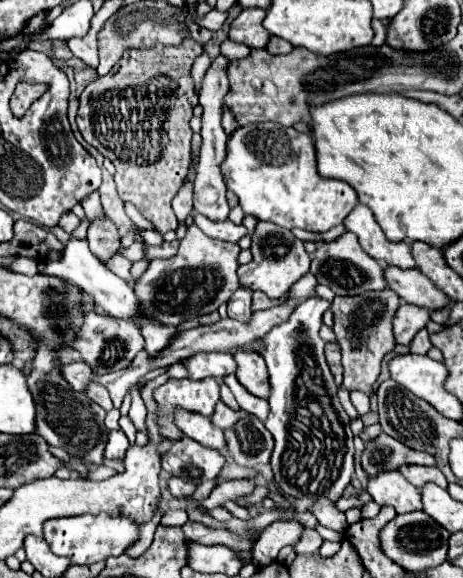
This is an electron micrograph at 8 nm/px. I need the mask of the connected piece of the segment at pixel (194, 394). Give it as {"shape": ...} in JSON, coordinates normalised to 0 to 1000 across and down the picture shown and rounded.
{"shape":[[[462,654],[445,657],[367,657],[333,675],[333,692],[341,699],[337,727],[341,744],[359,761],[389,761],[397,751],[376,734],[376,709],[393,706],[436,720],[458,720],[462,702],[475,692],[471,661]]]}

